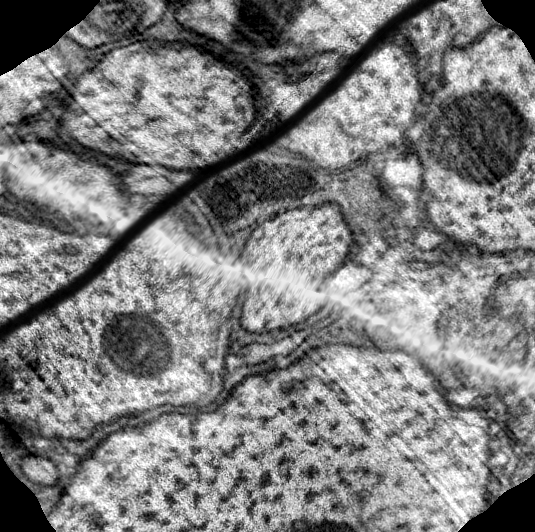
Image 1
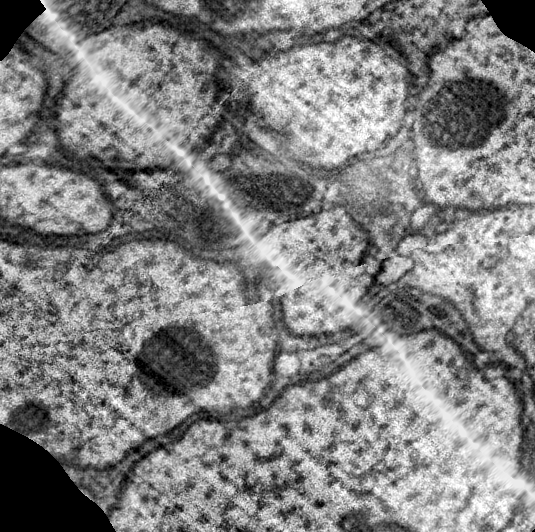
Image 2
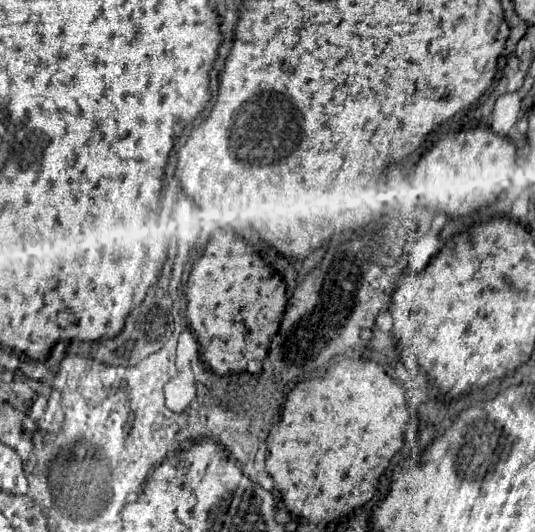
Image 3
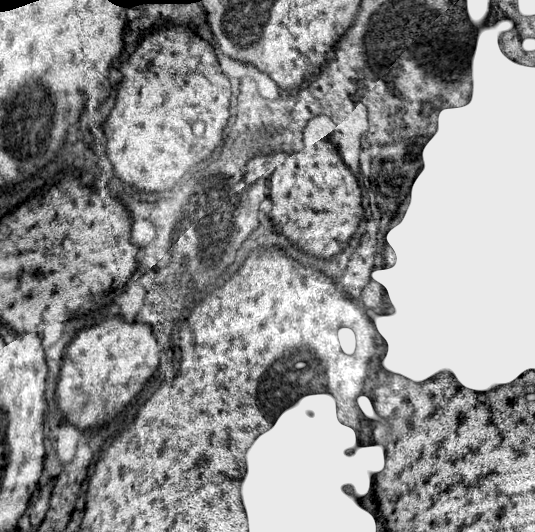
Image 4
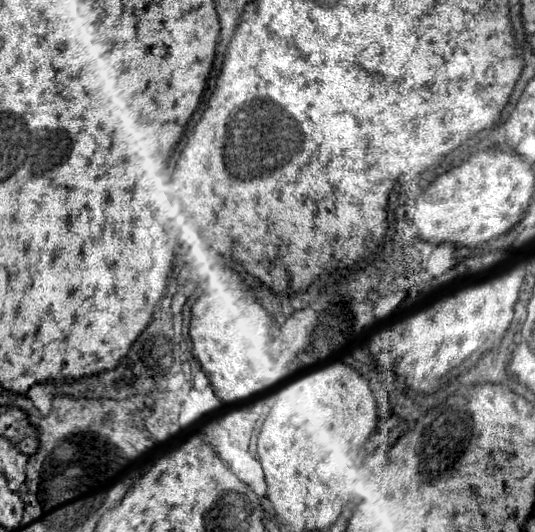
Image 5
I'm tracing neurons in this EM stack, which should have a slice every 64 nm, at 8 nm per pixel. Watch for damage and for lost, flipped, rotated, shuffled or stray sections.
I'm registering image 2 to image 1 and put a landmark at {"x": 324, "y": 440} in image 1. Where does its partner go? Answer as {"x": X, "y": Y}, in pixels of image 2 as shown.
{"x": 367, "y": 446}

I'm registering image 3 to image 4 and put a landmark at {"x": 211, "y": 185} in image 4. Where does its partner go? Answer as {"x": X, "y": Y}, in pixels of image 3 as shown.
{"x": 302, "y": 357}

